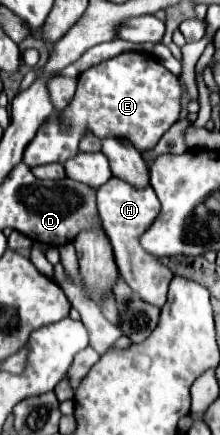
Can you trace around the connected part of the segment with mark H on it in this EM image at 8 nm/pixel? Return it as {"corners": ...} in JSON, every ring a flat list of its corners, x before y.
{"corners":[[112,177,112,179,108,179,108,183,104,183,98,189,98,215,102,219,102,227,112,243,120,275,130,285,130,289,140,295,140,299,162,307,166,303,168,285,174,275,168,271,166,265,158,263,158,259,154,255,146,253,138,243,140,235,156,219,158,211,160,211,160,201,150,185,148,187,132,187,128,181]]}

